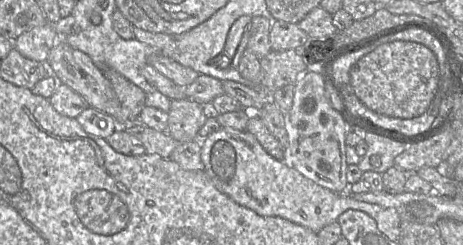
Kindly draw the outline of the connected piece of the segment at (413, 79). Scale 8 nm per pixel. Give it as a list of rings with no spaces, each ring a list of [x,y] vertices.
[[[396,40],[378,45],[350,69],[353,99],[345,85],[340,85],[345,102],[364,105],[396,118],[412,119],[422,115],[435,97],[439,84],[439,65],[435,54],[425,45]]]

